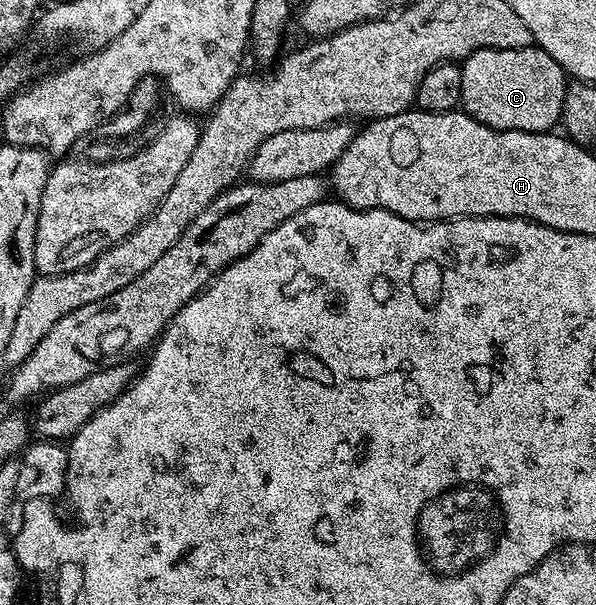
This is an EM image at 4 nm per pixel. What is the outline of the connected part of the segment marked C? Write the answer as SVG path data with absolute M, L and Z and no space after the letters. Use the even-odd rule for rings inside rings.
M535 45L522 49L477 49L473 55L463 60L460 67L462 73L462 97L460 107L474 121L499 131L539 131L551 132L552 127L561 122L564 113L564 98L570 86L566 72L550 53L546 53Z

